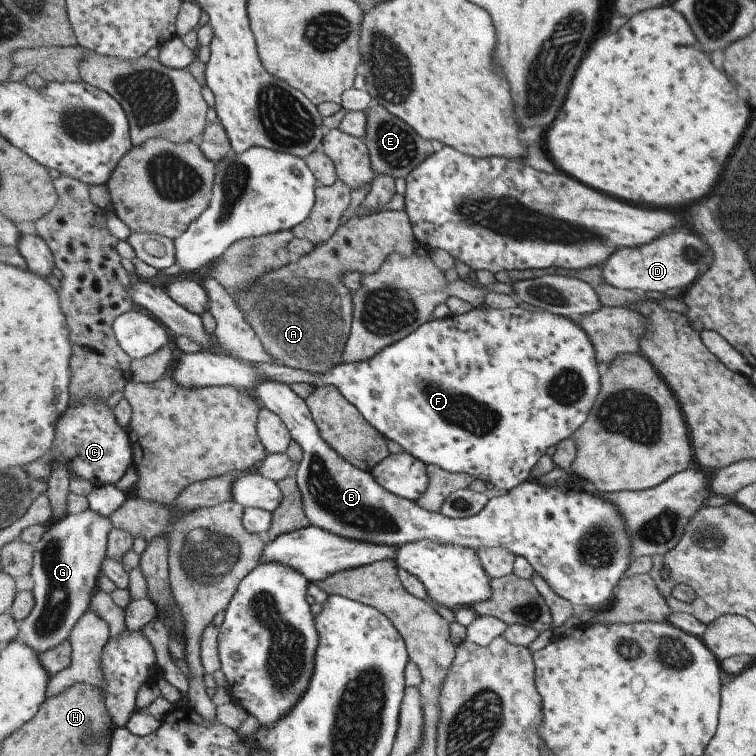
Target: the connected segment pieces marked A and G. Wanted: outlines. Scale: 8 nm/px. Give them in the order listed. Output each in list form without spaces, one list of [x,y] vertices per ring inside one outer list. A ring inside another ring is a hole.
[[[381,211],[370,215],[351,217],[337,232],[305,257],[294,259],[286,267],[271,271],[249,289],[235,295],[237,306],[244,312],[261,337],[265,348],[276,358],[275,364],[314,373],[326,373],[342,363],[354,316],[354,292],[343,284],[346,272],[358,272],[359,276],[375,274],[389,255],[399,253],[413,255],[416,236],[406,211]]]
[[[87,508],[80,513],[67,513],[59,520],[53,520],[35,546],[34,564],[30,572],[34,587],[36,605],[31,614],[20,622],[17,638],[39,651],[39,654],[54,646],[69,641],[74,626],[89,610],[97,590],[97,578],[103,574],[111,531],[111,518],[99,511]]]

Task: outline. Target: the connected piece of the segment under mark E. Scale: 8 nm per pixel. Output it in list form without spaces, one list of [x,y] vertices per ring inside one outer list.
[[[378,104],[376,107],[368,108],[365,112],[368,116],[365,141],[370,150],[375,172],[406,179],[426,158],[436,152],[429,140],[423,138],[404,120],[389,112],[388,108]]]

